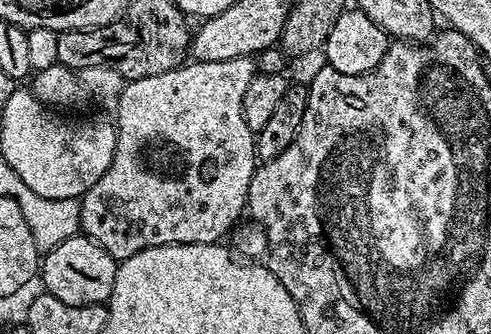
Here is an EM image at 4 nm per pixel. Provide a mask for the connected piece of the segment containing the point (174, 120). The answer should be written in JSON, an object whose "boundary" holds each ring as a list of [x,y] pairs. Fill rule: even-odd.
{"boundary":[[[246,57],[213,62],[192,60],[187,64],[174,67],[170,72],[162,72],[158,76],[131,79],[115,103],[117,106],[116,118],[114,117],[116,128],[114,160],[110,162],[110,168],[106,168],[102,180],[98,180],[98,184],[94,184],[94,188],[87,190],[80,198],[80,229],[83,237],[92,238],[117,260],[134,256],[151,246],[173,246],[176,242],[178,244],[219,243],[223,239],[220,237],[224,233],[227,235],[241,221],[240,213],[242,215],[245,213],[248,204],[250,180],[258,165],[254,132],[246,124],[246,116],[242,112],[242,100],[246,96],[246,88],[250,88],[250,80],[257,72],[255,61],[251,57]]]}

